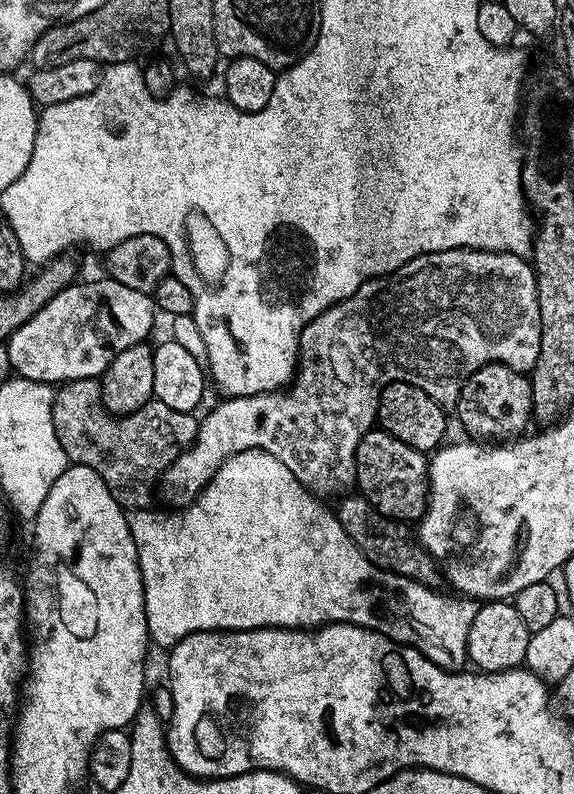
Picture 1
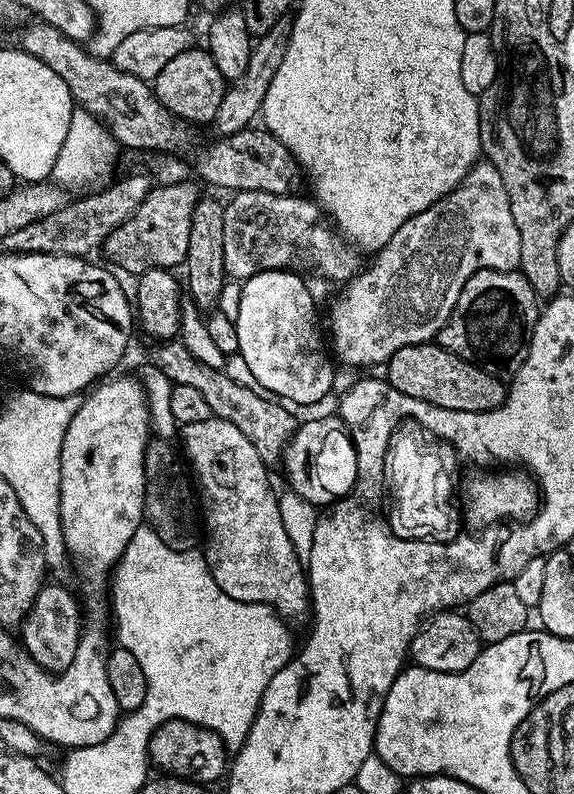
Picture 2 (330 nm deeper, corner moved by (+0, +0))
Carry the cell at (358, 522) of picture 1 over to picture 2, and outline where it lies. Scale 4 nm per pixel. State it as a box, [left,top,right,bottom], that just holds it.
[154,342,298,465]

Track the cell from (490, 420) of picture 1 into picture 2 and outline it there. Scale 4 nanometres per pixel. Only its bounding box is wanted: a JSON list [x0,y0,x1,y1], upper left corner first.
[438,268,541,374]

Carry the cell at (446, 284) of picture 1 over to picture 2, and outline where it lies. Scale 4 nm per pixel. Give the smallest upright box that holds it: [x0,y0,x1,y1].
[330,162,522,365]

